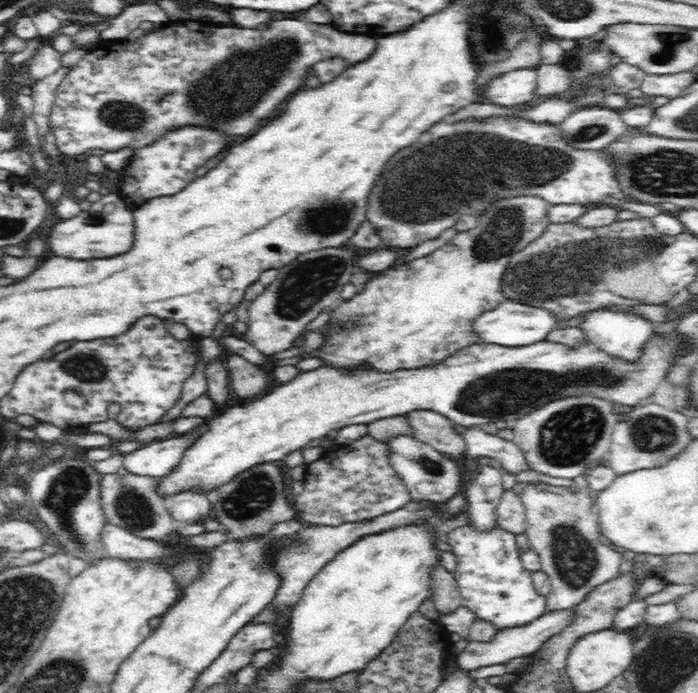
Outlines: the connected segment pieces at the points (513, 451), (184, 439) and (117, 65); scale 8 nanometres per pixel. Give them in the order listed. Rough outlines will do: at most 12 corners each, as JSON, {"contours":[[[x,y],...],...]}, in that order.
{"contours":[[[480,426],[463,434],[468,456],[498,460],[513,475],[527,469],[513,441]],[[198,428],[123,456],[134,474],[165,477],[200,440]],[[276,20],[102,40],[57,86],[59,154],[250,134],[374,38]]]}

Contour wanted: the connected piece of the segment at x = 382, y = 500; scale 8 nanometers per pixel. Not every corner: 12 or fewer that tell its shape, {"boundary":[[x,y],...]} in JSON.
{"boundary":[[367,434],[321,452],[292,496],[308,525],[340,526],[412,499]]}

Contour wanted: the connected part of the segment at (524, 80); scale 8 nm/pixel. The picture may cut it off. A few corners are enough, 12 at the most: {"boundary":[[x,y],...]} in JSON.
{"boundary":[[534,68],[496,76],[486,98],[499,106],[539,100]]}

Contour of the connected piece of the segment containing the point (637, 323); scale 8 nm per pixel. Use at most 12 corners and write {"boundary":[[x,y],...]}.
{"boundary":[[599,307],[578,328],[598,349],[638,358],[653,322],[630,307]]}

